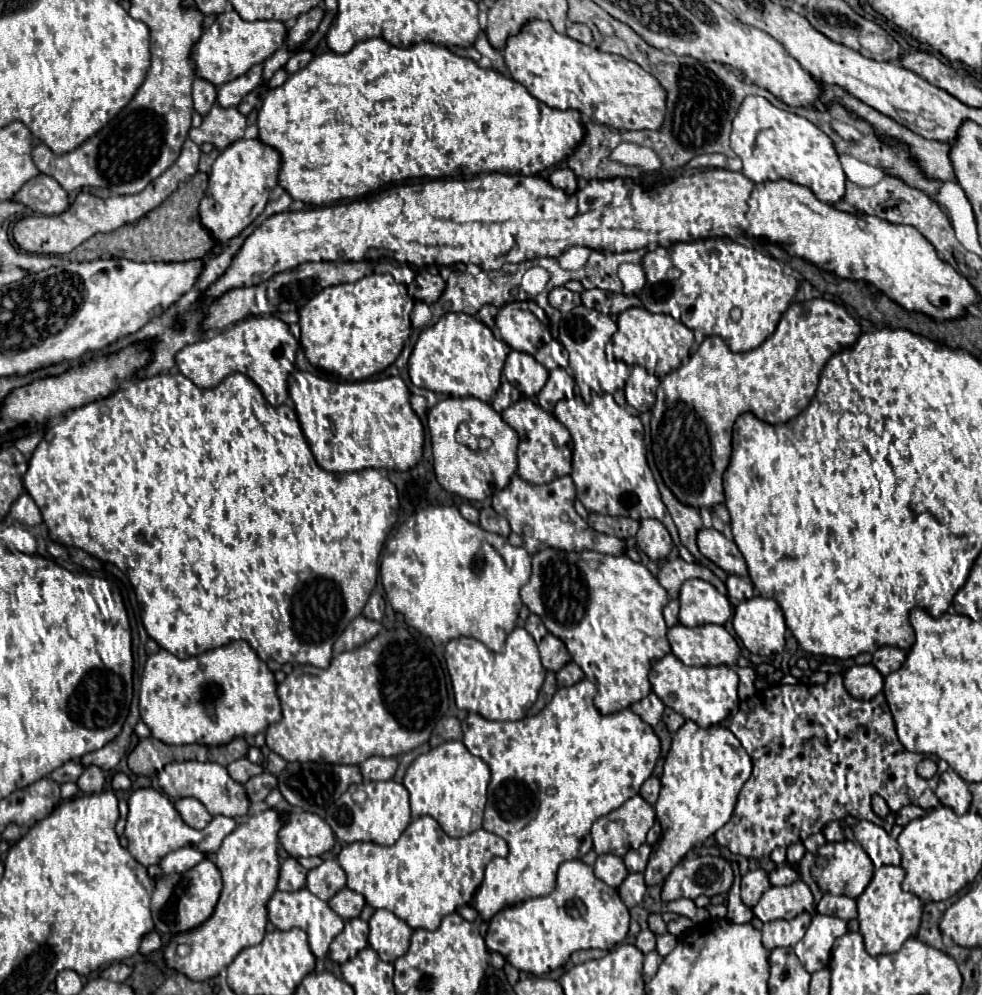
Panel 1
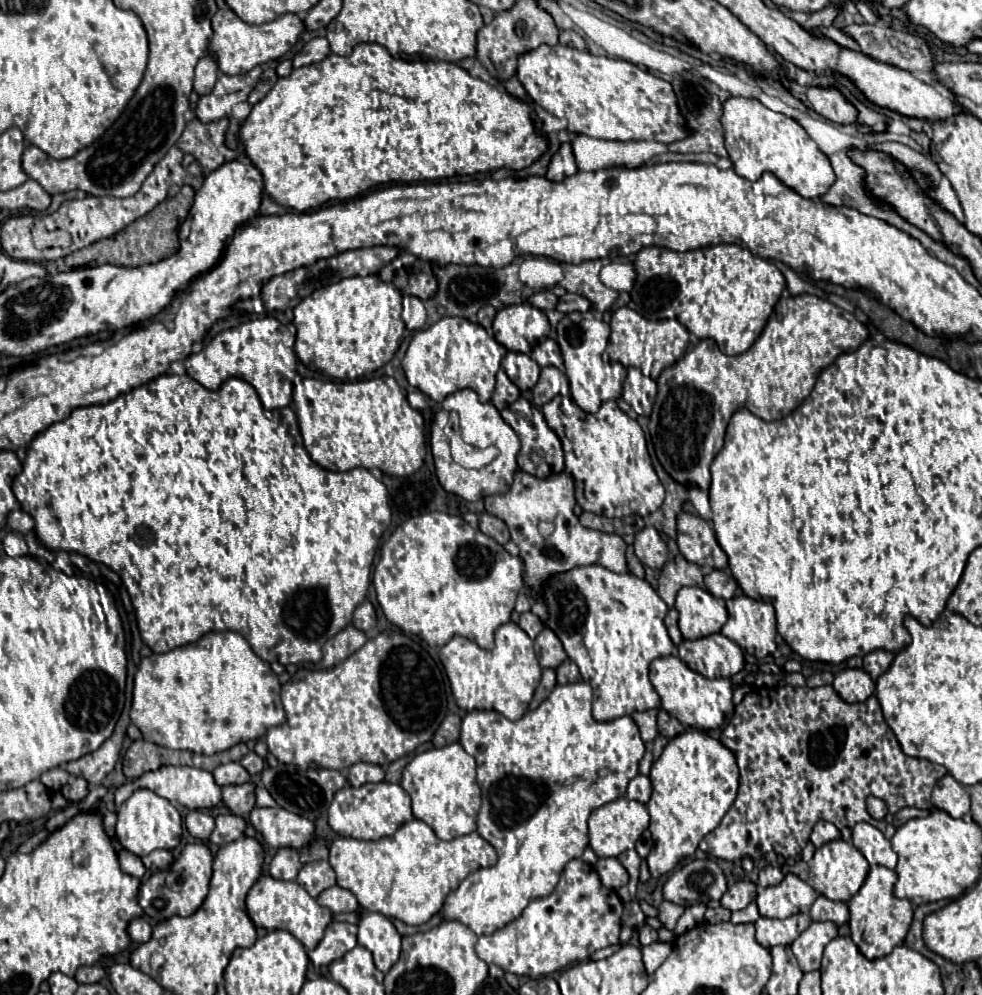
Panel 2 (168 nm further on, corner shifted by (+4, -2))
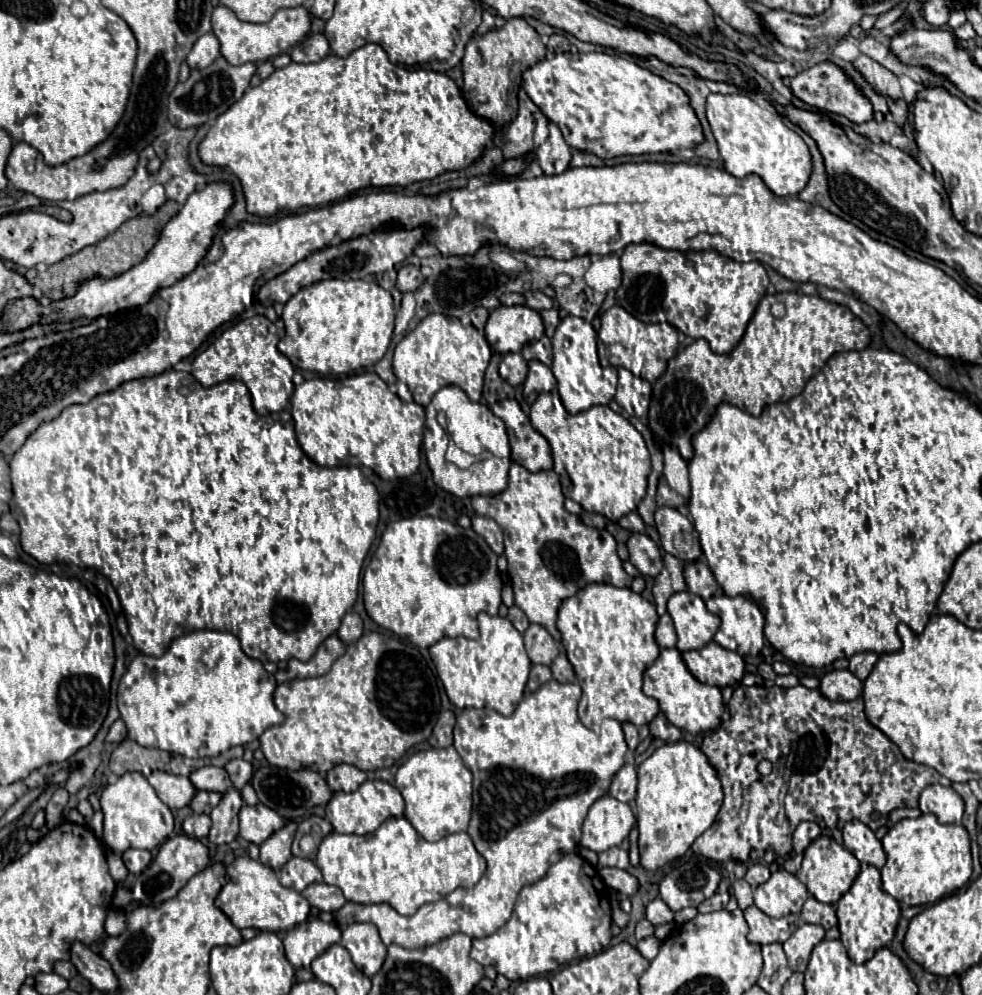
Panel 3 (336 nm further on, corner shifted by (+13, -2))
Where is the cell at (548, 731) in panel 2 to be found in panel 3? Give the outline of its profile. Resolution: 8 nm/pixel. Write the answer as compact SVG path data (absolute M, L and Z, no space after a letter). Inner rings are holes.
M555 679L543 683L531 695L525 695L517 705L515 713L509 717L499 715L491 709L463 709L457 715L455 725L455 749L461 755L465 767L473 773L473 815L469 823L469 837L475 849L487 861L487 869L477 885L471 889L457 889L437 903L423 905L415 915L403 917L391 905L361 905L347 901L339 911L333 913L337 927L347 927L351 923L375 923L385 945L401 945L405 949L419 949L435 945L453 933L465 933L471 939L487 937L499 927L503 927L515 905L521 887L525 883L535 883L545 875L545 871L557 863L569 851L579 847L581 825L589 807L603 795L609 793L609 783L613 775L623 767L627 747L621 723L615 719L605 719L601 723L601 733L587 729L577 717L577 703L581 697L581 687L577 683L559 683Z

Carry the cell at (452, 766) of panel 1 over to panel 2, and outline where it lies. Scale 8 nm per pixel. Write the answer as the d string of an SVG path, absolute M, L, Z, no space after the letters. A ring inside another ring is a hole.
M450 743L440 749L430 749L416 755L406 765L400 785L412 799L414 817L430 825L438 839L450 841L454 837L462 837L476 831L476 817L480 811L476 761L464 751L460 743Z

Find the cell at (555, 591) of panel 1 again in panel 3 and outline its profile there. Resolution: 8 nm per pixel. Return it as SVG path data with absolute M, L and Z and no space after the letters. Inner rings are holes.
M589 585L581 589L575 597L569 597L561 603L557 627L563 635L563 647L567 657L575 669L577 683L581 685L582 696L578 703L578 716L585 727L597 731L603 719L611 717L621 723L629 721L633 725L647 725L659 713L659 703L643 695L643 673L645 669L657 659L659 645L655 641L655 625L657 625L657 611L655 607L643 599L641 595L633 593L631 589L619 589L613 585Z

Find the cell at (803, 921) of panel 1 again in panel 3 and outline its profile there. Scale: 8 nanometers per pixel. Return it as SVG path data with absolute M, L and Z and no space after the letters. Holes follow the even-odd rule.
M755 905L745 909L745 921L749 923L749 935L747 939L757 945L765 943L783 943L792 935L793 928L791 924L799 923L798 914L790 914L781 919L773 919L759 911Z

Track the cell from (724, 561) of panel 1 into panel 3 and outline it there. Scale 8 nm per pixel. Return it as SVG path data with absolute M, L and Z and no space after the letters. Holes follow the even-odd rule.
M659 507L655 511L655 527L661 537L661 545L667 553L675 555L683 563L695 561L701 555L701 545L693 523L673 507ZM689 535L693 543L689 547Z

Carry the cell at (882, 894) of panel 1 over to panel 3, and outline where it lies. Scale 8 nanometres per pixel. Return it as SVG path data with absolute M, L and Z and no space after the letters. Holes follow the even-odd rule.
M861 865L861 871L851 885L851 889L837 903L837 927L841 931L841 943L845 945L849 959L857 965L869 961L877 949L887 947L895 935L895 927L899 921L899 903L883 891L881 875L877 867Z

